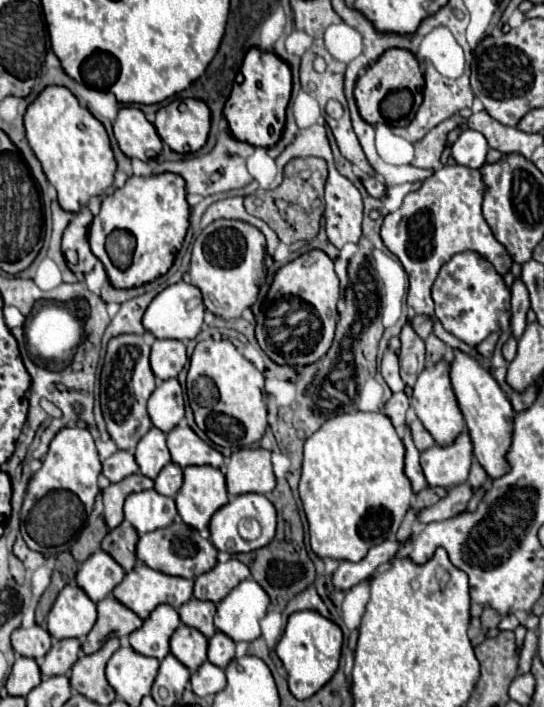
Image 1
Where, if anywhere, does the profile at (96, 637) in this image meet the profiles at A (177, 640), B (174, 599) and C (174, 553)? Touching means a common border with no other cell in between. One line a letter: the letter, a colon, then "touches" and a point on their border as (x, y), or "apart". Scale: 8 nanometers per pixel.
A: apart
B: touches (127, 607)
C: apart

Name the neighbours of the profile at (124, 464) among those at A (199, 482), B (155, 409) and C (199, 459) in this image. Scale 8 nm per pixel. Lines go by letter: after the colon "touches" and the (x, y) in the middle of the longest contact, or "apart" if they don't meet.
A: apart
B: apart
C: apart

